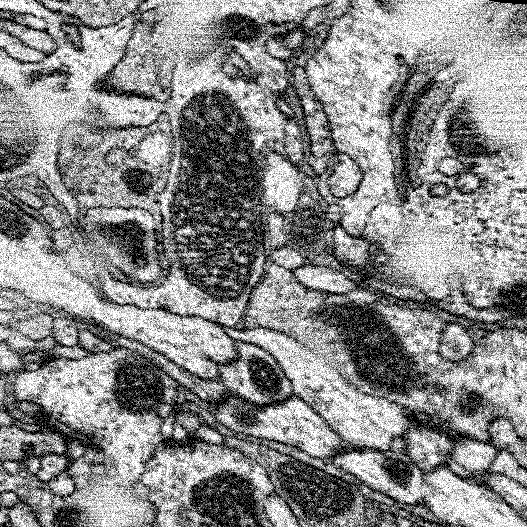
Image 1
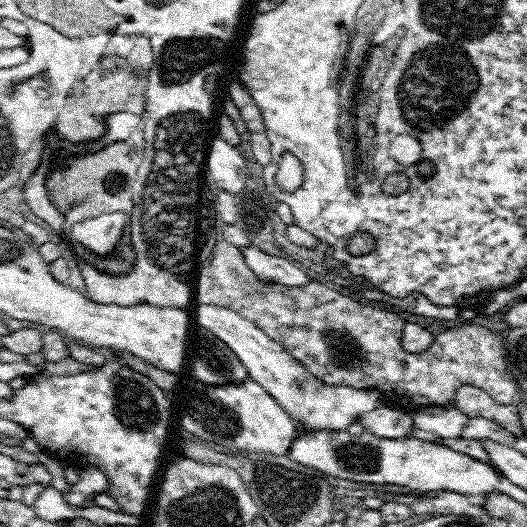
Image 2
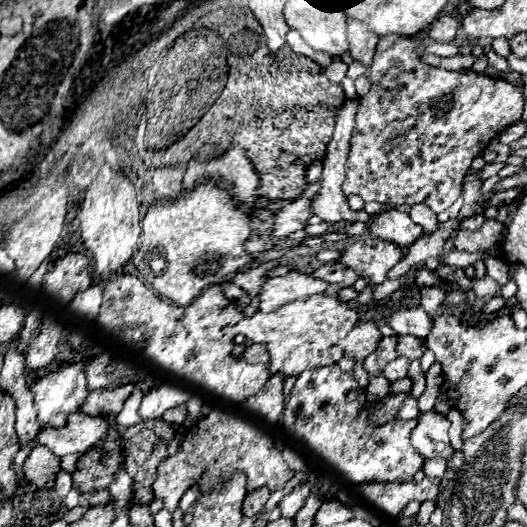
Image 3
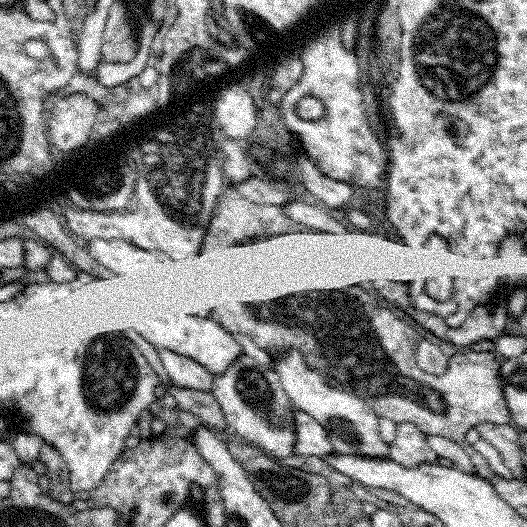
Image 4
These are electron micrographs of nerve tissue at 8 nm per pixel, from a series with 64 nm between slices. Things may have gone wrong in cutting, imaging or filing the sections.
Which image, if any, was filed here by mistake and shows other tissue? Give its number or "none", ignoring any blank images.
3

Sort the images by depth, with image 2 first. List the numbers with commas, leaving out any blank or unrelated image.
2, 1, 4

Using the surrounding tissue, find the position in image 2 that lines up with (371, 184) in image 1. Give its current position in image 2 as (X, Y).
(320, 181)

